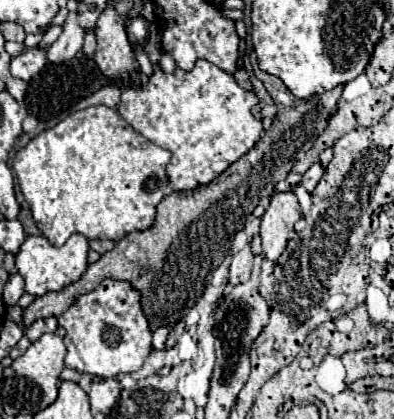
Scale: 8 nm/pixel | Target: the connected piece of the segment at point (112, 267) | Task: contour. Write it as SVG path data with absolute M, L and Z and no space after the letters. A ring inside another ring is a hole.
M255 62L253 70L271 94L273 102L277 104L277 114L273 118L271 128L257 140L257 144L243 158L233 162L223 174L219 174L213 182L195 190L177 190L165 196L163 202L157 206L157 218L151 228L143 232L131 232L121 238L111 252L103 254L95 264L89 264L87 272L81 276L79 282L65 286L61 292L51 292L35 298L23 310L23 326L31 326L39 318L57 318L69 306L73 306L81 294L95 290L95 286L99 286L99 282L105 278L125 280L141 294L143 314L149 320L151 332L161 326L173 328L187 316L187 310L203 294L207 278L229 254L235 234L245 224L245 216L253 212L261 198L273 192L277 178L283 180L291 172L297 146L303 146L305 142L315 142L317 136L325 130L325 122L329 120L343 92L343 86L337 86L327 94L309 100L299 100L287 90L287 86L279 78L259 70Z

